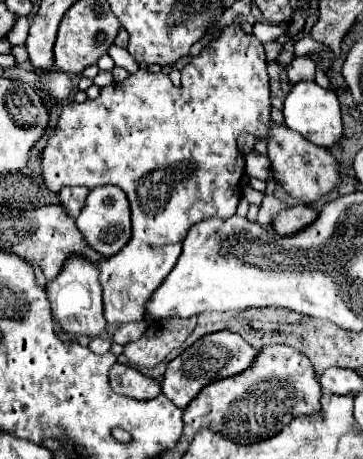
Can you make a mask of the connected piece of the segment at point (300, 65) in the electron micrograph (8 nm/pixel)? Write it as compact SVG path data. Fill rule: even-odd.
M295 57L289 65L287 65L287 75L291 83L299 83L299 81L313 81L315 79L315 61L309 57Z

